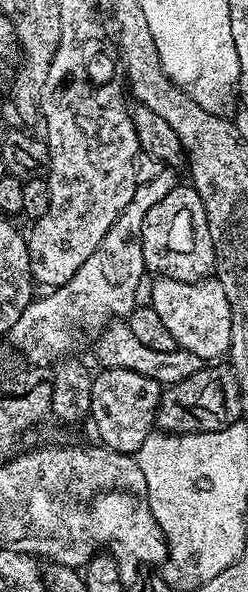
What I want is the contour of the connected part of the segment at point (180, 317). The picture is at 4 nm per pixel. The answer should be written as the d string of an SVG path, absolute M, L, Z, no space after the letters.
M214 279L195 280L194 282L178 282L177 280L155 281L152 288L150 307L156 311L158 318L170 334L174 334L179 347L190 350L190 354L198 354L202 362L216 362L229 351L231 346L230 326L232 315L226 302L226 290Z

